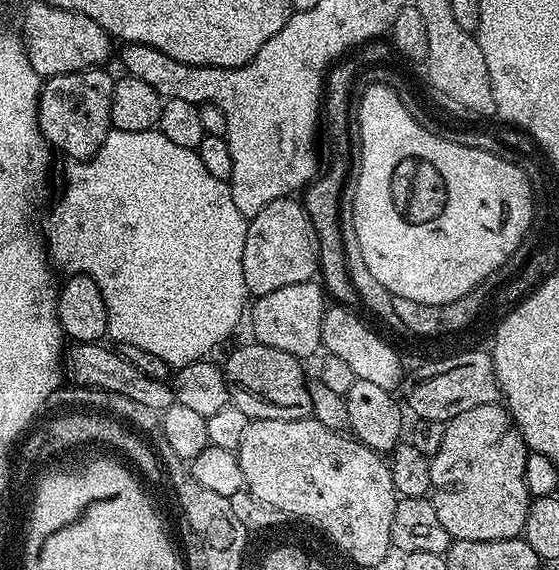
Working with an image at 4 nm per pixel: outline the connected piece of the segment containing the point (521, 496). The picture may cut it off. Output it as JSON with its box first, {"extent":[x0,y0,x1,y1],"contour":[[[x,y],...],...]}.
{"extent":[429,404,531,540],"contour":[[[483,404],[479,408],[470,408],[467,412],[459,412],[459,416],[455,416],[449,422],[445,423],[445,431],[443,432],[443,444],[439,448],[439,452],[431,455],[429,467],[431,468],[431,501],[435,508],[435,516],[439,516],[439,524],[443,524],[443,528],[447,528],[450,539],[453,540],[507,540],[508,538],[522,537],[525,521],[527,520],[527,512],[529,511],[529,503],[531,495],[527,488],[527,480],[525,479],[525,456],[527,447],[523,436],[517,431],[517,425],[513,422],[513,417],[509,411],[501,404]]]}

